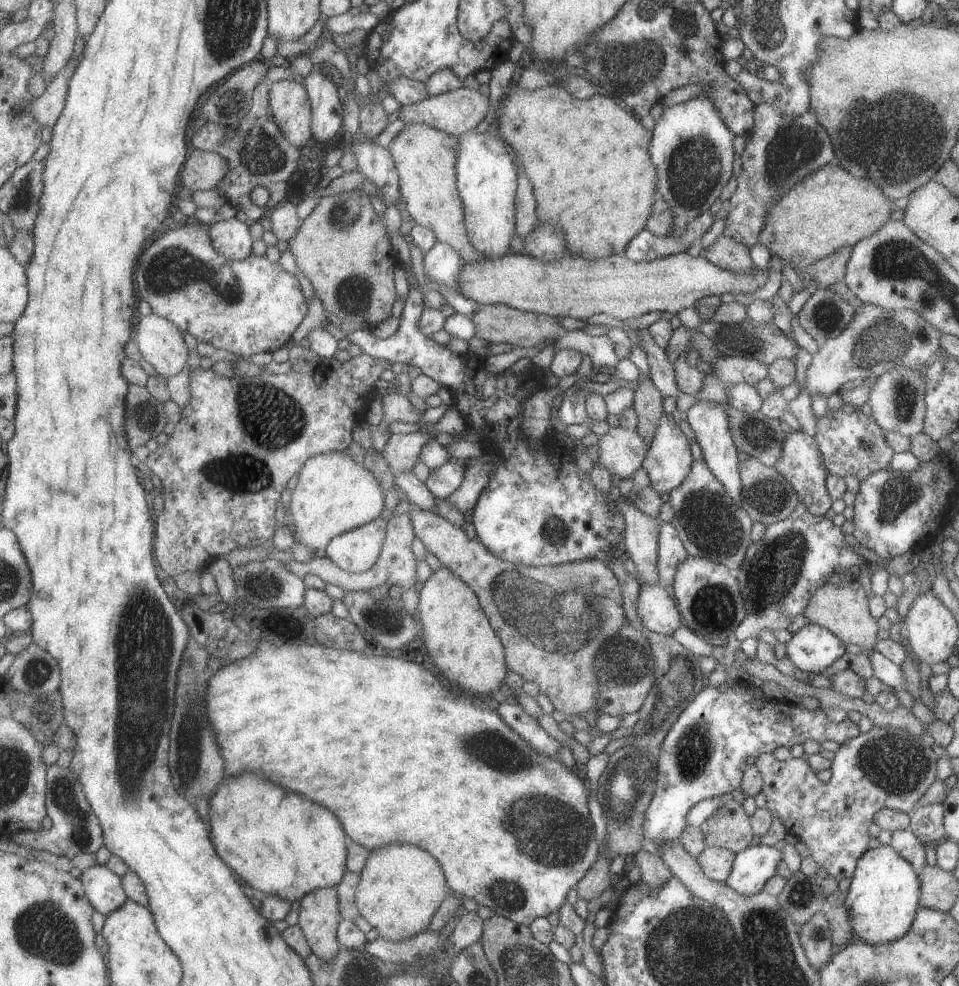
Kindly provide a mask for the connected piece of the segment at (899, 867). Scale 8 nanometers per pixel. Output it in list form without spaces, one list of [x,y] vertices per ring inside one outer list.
[[[889,845],[867,849],[856,862],[844,896],[850,927],[855,939],[880,945],[901,938],[911,926],[918,909],[920,884],[917,871]]]

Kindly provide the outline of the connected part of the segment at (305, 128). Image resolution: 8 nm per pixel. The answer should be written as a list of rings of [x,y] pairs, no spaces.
[[[298,78],[294,80],[280,80],[274,83],[270,90],[271,106],[276,119],[276,123],[282,130],[287,140],[290,140],[295,146],[301,148],[312,139],[312,100],[310,99],[307,87],[301,86]]]

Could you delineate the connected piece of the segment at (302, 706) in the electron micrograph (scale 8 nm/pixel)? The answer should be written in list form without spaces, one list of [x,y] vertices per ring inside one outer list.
[[[261,640],[249,656],[226,663],[210,678],[206,692],[206,712],[209,722],[213,724],[213,730],[217,732],[217,742],[226,764],[227,776],[237,777],[244,773],[243,770],[245,773],[260,772],[270,781],[276,781],[279,786],[294,793],[299,792],[309,800],[323,804],[325,808],[331,808],[331,812],[335,812],[339,820],[342,820],[349,839],[355,839],[364,847],[377,850],[387,844],[403,842],[429,850],[443,865],[450,888],[455,893],[473,898],[479,906],[488,906],[495,914],[514,920],[520,925],[529,926],[535,918],[558,912],[567,900],[569,890],[573,886],[577,887],[597,858],[599,844],[597,840],[593,840],[591,834],[589,794],[585,790],[582,773],[577,768],[567,768],[561,761],[537,752],[503,720],[493,702],[487,704],[483,698],[473,698],[465,694],[457,696],[455,692],[447,690],[441,680],[421,664],[388,657],[379,650],[365,654],[321,644],[298,647],[285,644],[278,647],[267,640]]]

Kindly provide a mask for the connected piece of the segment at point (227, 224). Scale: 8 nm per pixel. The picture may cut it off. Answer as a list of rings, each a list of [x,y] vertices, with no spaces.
[[[231,217],[210,227],[214,247],[232,261],[244,261],[253,255],[253,236],[249,232],[249,221],[241,222]]]

